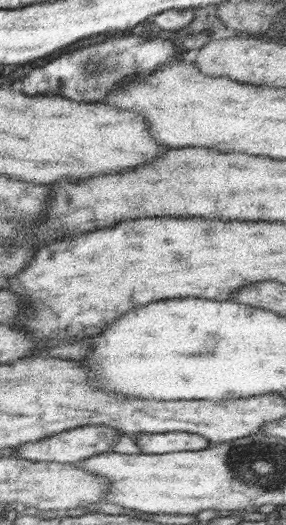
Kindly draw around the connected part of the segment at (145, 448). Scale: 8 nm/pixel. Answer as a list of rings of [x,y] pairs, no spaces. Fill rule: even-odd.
[[[140,433],[136,445],[142,454],[168,454],[209,448],[209,442],[194,433]]]

